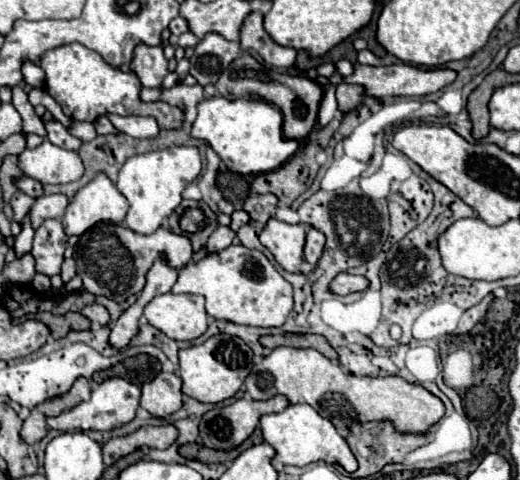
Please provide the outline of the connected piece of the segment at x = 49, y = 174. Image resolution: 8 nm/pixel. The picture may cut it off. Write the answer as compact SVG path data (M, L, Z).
M49 140L37 148L25 148L19 154L19 168L25 176L41 184L65 184L83 176L83 164L77 152L53 146Z

